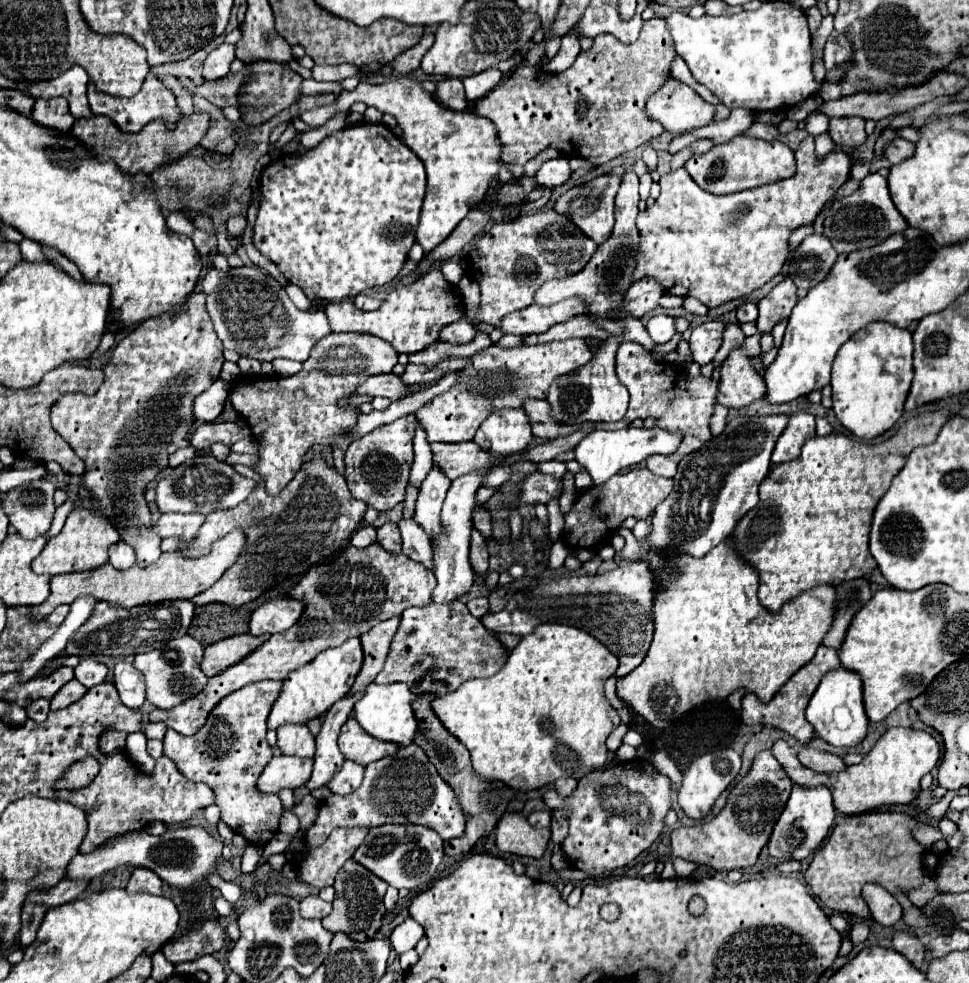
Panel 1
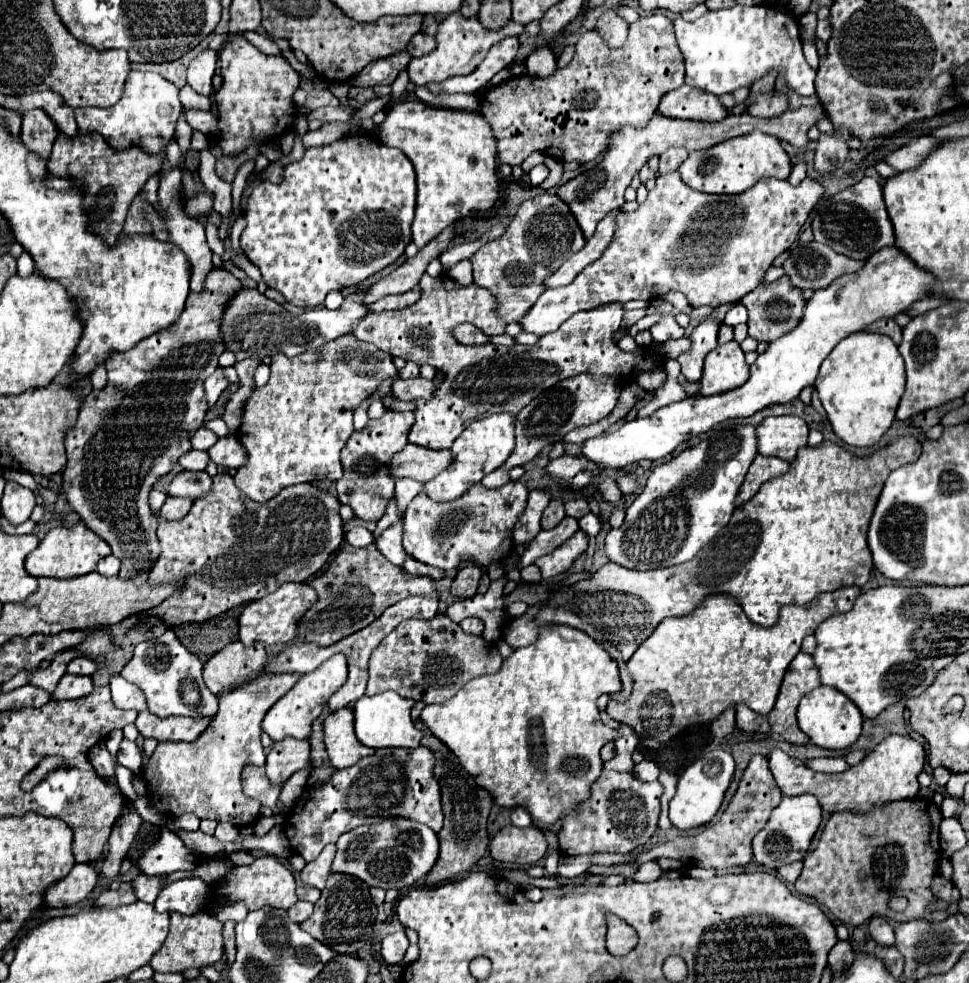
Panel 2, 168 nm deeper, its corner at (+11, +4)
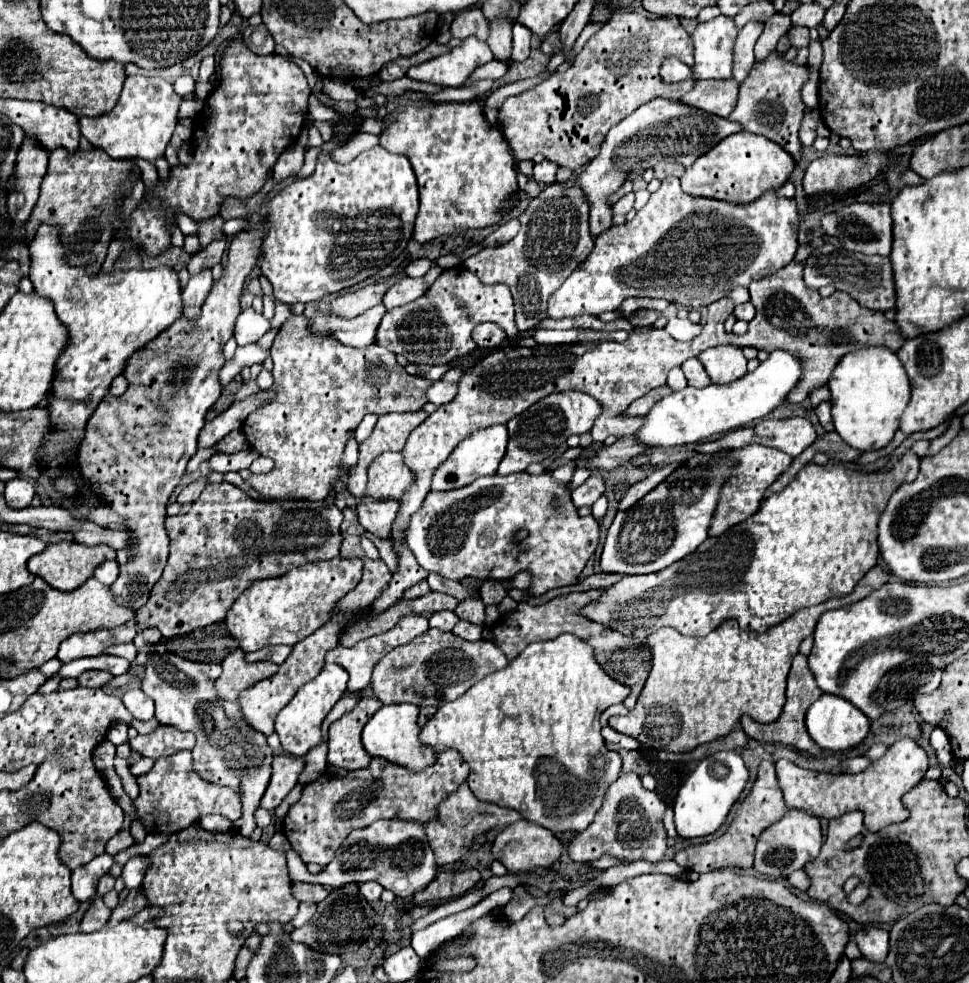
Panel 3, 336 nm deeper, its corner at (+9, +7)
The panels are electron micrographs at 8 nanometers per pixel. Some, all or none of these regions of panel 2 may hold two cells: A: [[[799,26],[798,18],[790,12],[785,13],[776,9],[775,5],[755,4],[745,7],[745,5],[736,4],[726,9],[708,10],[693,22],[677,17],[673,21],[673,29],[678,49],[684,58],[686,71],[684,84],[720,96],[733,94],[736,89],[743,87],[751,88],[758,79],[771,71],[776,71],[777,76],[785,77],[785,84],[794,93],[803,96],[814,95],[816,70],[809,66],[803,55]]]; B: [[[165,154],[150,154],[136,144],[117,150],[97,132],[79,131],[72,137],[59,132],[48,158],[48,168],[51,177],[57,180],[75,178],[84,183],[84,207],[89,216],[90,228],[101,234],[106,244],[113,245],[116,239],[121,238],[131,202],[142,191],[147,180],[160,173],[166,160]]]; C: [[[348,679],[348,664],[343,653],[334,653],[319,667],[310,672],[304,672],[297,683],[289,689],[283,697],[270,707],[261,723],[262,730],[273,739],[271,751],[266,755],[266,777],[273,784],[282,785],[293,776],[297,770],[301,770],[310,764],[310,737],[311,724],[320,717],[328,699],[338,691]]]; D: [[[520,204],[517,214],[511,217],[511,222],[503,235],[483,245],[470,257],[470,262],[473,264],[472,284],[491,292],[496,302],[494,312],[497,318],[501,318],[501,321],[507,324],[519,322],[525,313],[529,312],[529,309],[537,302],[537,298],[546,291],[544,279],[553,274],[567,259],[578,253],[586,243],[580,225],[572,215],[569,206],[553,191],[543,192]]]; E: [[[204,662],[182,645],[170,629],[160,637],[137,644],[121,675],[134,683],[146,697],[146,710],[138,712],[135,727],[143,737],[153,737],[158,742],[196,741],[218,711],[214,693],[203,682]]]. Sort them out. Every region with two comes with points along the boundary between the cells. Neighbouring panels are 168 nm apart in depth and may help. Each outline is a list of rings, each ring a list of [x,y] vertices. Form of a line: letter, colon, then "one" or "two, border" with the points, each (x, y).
A: one
B: one
C: two, border (307, 740), (287, 736), (274, 742)
D: one
E: two, border (146, 710), (162, 717), (172, 714), (193, 717), (208, 715), (210, 717)

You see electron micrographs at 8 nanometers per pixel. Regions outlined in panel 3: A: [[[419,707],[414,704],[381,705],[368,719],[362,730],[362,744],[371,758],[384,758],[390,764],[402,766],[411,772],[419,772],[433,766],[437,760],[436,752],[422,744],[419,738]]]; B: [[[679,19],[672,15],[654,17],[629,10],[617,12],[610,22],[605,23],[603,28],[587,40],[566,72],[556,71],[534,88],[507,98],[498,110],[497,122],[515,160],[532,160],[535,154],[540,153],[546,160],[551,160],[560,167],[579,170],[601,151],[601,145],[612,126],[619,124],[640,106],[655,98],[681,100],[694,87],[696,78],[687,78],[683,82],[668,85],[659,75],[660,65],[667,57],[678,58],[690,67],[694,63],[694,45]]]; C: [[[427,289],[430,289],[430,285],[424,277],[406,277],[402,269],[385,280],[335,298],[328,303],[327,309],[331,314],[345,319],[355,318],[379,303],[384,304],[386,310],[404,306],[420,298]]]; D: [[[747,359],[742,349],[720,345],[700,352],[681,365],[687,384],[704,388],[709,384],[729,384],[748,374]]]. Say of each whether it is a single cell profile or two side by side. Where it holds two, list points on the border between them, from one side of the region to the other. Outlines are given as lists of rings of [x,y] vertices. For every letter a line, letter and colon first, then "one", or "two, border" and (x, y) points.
A: one
B: one
C: two, border (405, 277), (400, 277), (385, 291), (382, 296), (382, 302)
D: two, border (696, 357), (704, 370), (712, 382)

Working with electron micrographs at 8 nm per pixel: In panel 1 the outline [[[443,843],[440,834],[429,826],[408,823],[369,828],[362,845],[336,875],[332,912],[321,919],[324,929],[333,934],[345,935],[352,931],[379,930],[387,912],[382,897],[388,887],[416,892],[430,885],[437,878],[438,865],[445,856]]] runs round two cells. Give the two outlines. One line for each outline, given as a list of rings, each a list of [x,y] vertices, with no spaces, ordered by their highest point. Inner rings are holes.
[[[413,823],[380,825],[369,828],[364,842],[351,858],[396,890],[405,888],[416,892],[437,878],[438,865],[445,856],[443,843],[440,834],[429,826]]]
[[[351,858],[342,865],[336,875],[333,885],[335,896],[331,902],[333,909],[328,916],[321,919],[322,926],[333,934],[345,933],[345,935],[349,935],[352,931],[374,932],[379,930],[387,912],[382,897],[388,887],[386,882],[374,876],[374,873],[357,864]]]

